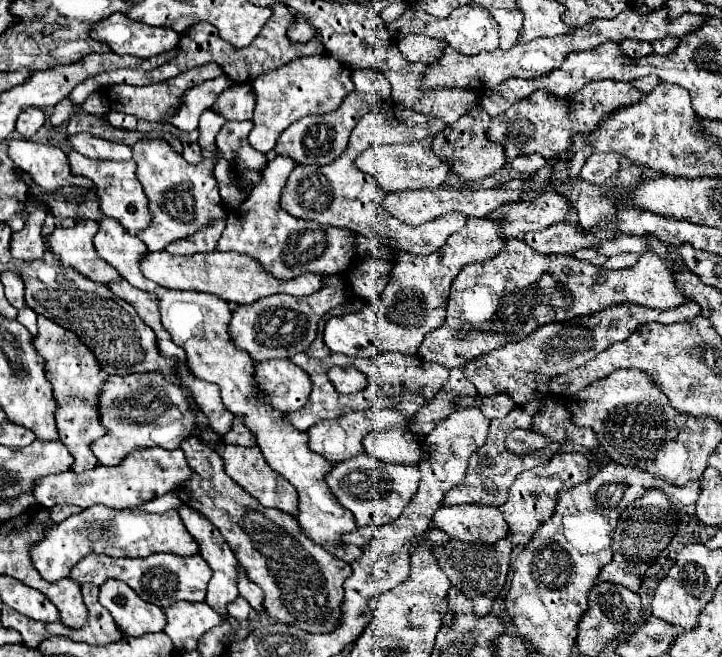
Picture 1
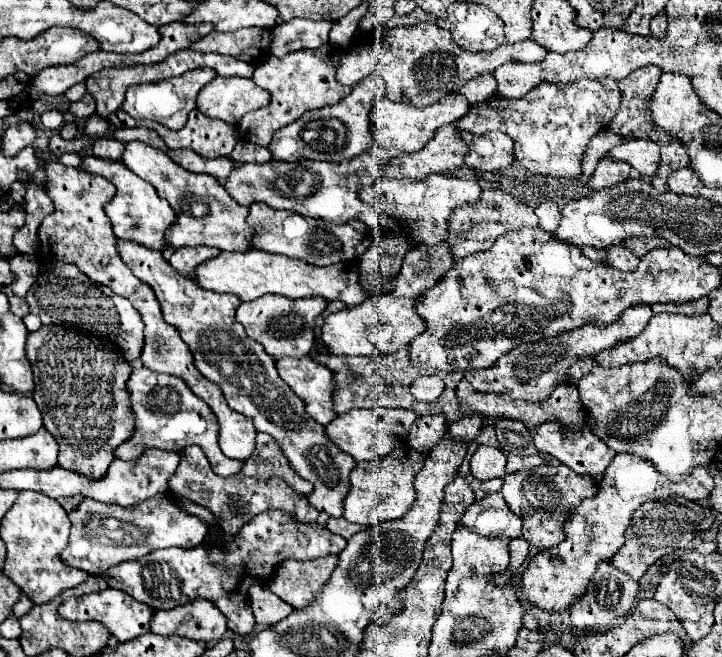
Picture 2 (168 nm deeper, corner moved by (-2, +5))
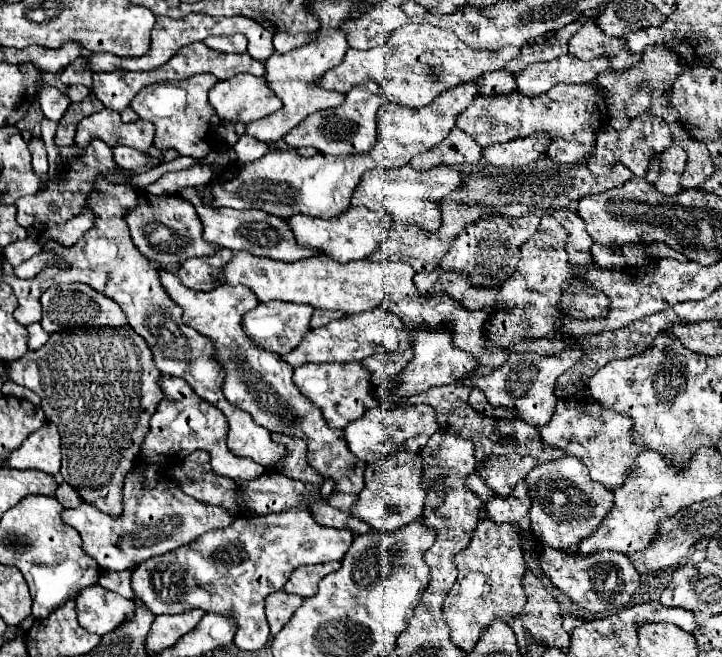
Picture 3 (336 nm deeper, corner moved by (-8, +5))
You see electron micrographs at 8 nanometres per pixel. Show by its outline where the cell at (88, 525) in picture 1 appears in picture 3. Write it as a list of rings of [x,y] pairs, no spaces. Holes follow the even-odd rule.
[[[137,459],[133,469],[127,475],[125,487],[123,487],[123,513],[121,515],[107,515],[101,509],[93,505],[81,505],[75,509],[65,509],[61,513],[63,521],[67,525],[75,525],[75,529],[83,535],[83,549],[87,555],[91,555],[99,569],[103,571],[127,571],[135,569],[145,559],[151,559],[155,555],[169,553],[181,545],[187,545],[195,541],[199,535],[227,527],[235,515],[229,515],[223,507],[205,505],[189,495],[185,495],[177,483],[173,483],[167,477],[161,477],[165,481],[157,483],[153,491],[145,491],[143,488],[143,475],[141,467],[144,460]]]

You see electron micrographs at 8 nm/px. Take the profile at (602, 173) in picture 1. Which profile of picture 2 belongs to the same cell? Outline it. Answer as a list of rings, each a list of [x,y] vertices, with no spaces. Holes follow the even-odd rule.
[[[631,139],[631,141],[623,141],[621,145],[617,145],[615,149],[611,149],[611,153],[607,153],[611,159],[617,161],[625,161],[631,167],[635,167],[643,177],[655,177],[659,161],[661,161],[661,153],[659,153],[659,145],[649,141],[649,139]]]

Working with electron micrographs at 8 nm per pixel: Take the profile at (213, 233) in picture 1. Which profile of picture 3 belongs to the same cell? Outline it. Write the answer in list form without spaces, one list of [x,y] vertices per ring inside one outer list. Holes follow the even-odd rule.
[[[219,249],[215,255],[209,257],[191,257],[179,269],[179,279],[185,287],[197,291],[211,291],[225,283],[223,265],[233,257],[231,249]]]

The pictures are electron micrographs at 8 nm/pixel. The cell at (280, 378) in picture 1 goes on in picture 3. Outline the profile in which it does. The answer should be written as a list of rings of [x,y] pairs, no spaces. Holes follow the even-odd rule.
[[[305,363],[293,369],[293,383],[323,411],[329,427],[343,429],[347,423],[359,419],[365,413],[369,373],[361,367],[361,363]]]

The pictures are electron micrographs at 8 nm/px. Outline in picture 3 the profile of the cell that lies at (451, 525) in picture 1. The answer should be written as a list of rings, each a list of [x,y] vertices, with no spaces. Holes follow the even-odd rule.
[[[519,483],[511,491],[511,495],[491,497],[485,503],[485,511],[493,523],[497,525],[509,523],[509,525],[519,527],[521,531],[529,529],[529,507],[531,507],[531,499],[527,495],[525,483]]]

